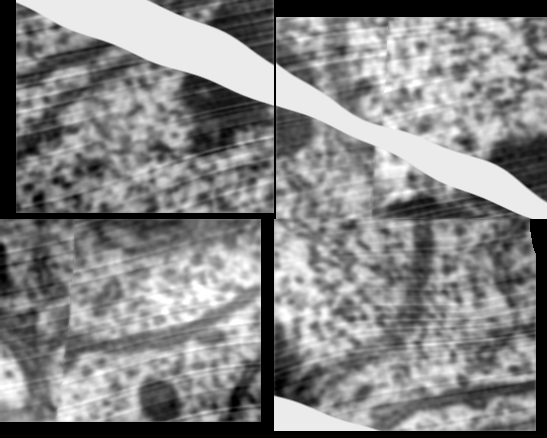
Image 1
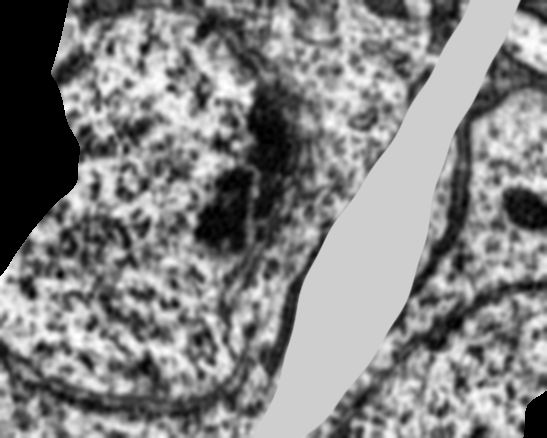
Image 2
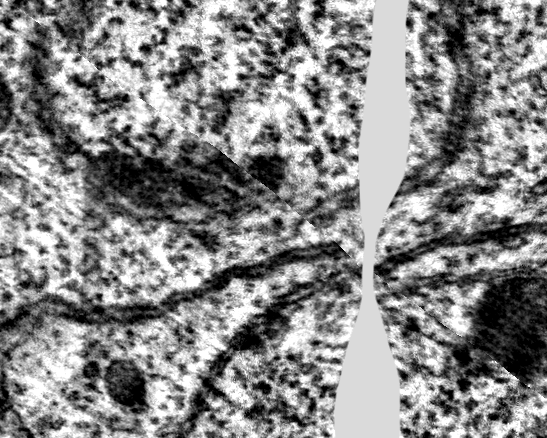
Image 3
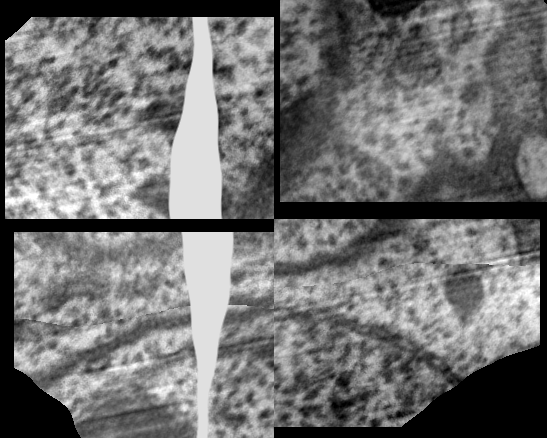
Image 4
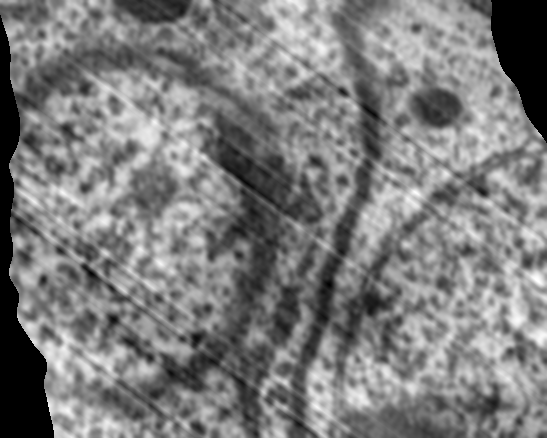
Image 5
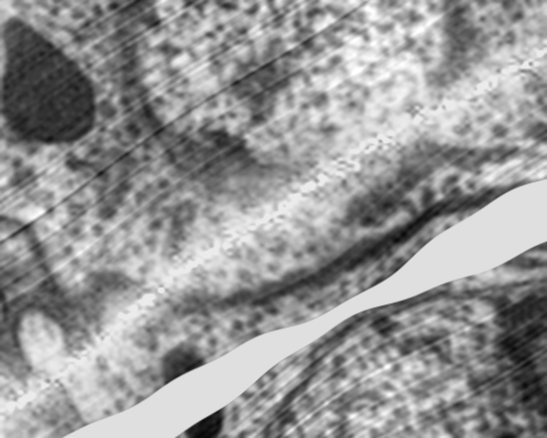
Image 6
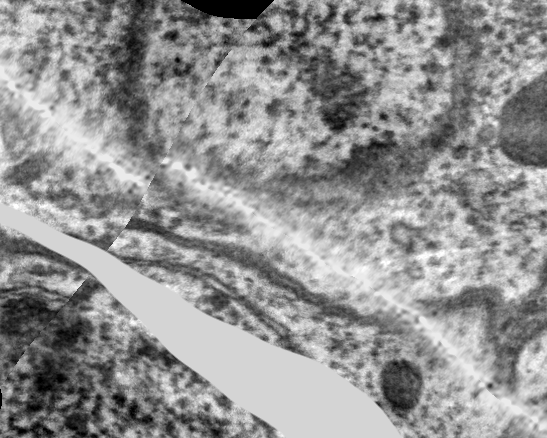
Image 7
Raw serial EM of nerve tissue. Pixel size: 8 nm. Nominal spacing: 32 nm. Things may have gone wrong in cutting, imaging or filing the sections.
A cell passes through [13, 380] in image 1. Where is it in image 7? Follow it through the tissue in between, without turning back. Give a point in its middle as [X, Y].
[538, 366]

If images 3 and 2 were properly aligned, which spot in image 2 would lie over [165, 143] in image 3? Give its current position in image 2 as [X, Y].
[231, 160]

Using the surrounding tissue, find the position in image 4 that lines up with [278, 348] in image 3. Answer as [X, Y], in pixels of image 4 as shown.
[312, 354]

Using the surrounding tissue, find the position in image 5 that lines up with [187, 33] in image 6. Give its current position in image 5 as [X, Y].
[99, 123]

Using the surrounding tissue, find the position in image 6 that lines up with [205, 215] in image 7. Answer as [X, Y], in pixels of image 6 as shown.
[380, 199]

